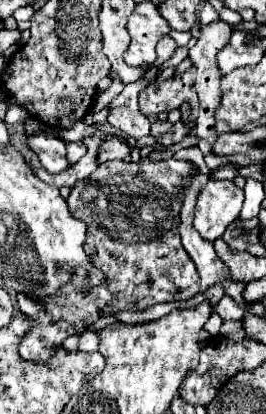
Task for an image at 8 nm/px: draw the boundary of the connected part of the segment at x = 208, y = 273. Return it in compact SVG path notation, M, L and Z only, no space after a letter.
M198 174L194 176L194 184L190 184L190 188L186 188L186 192L182 192L182 212L180 212L180 238L182 244L188 252L188 256L192 258L192 262L198 268L200 274L200 284L206 284L206 290L210 286L214 286L216 282L222 282L226 288L226 294L232 296L240 306L248 308L250 304L242 302L242 288L244 284L238 284L230 278L230 268L218 258L214 246L208 240L202 240L202 236L194 230L192 226L192 218L194 218L194 200L198 196L198 188L202 188L202 184L206 184L208 176Z

